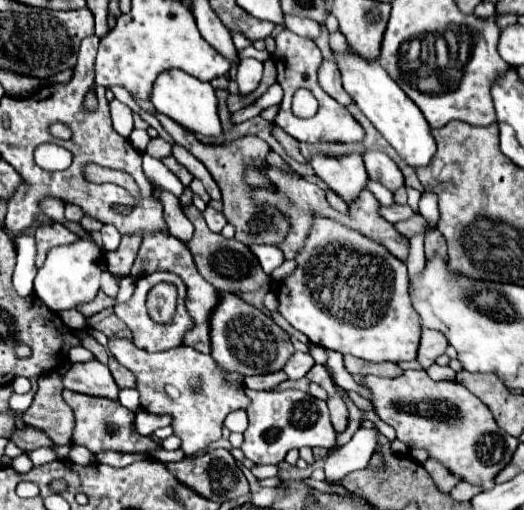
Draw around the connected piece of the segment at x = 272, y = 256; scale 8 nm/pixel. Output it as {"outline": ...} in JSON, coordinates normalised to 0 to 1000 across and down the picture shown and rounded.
{"outline":[[[479,480],[475,488],[490,500],[490,508],[494,508],[498,524],[506,527],[506,535],[517,535],[525,524],[540,520],[540,512],[544,512],[540,496],[529,484],[517,484],[517,480]]]}

